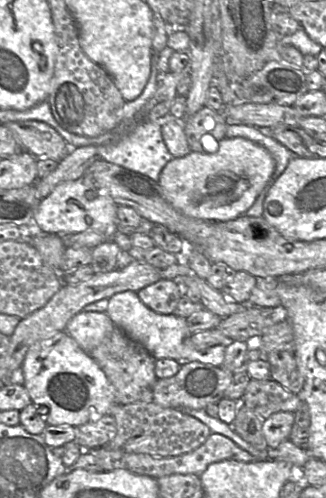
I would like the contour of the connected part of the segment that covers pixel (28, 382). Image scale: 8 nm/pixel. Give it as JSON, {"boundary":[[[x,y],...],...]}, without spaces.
{"boundary":[[[63,331],[33,344],[27,351],[21,368],[25,379],[23,385],[32,403],[39,407],[39,411],[44,411],[47,425],[83,425],[110,414],[116,404],[114,387],[98,363]]]}

